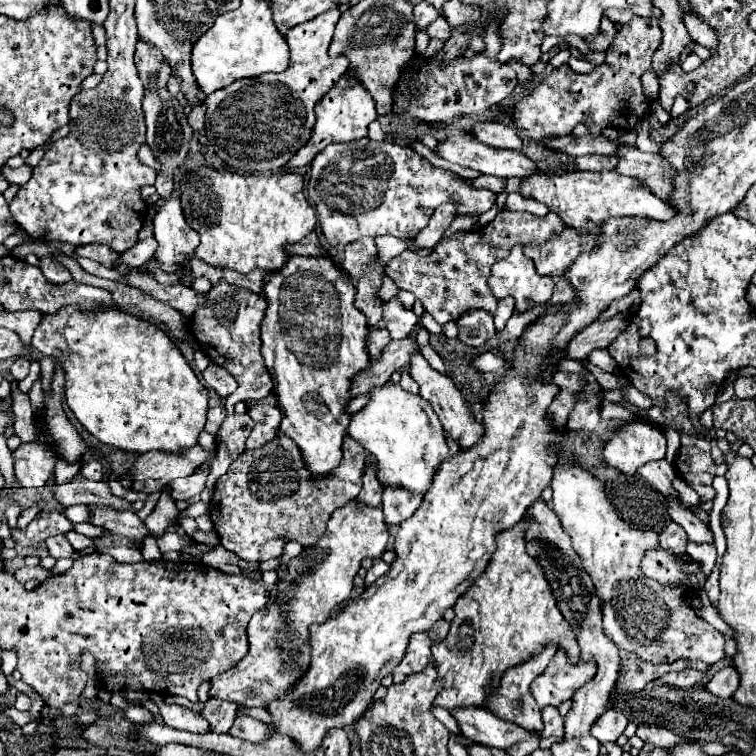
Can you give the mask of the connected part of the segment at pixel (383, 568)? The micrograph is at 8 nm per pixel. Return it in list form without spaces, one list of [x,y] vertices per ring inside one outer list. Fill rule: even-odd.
[[[375,558],[373,568],[371,568],[371,570],[367,570],[367,576],[365,576],[365,580],[363,580],[365,588],[367,588],[367,586],[371,586],[371,584],[373,584],[379,576],[383,576],[385,572],[389,572],[389,564],[387,564],[387,562],[383,562],[381,558]]]

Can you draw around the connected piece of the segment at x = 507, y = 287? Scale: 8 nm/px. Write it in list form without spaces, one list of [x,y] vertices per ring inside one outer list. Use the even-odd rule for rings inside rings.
[[[523,246],[513,248],[513,252],[493,264],[489,276],[489,288],[497,300],[511,296],[515,300],[515,312],[527,310],[527,304],[545,304],[553,294],[555,280],[543,278],[531,272],[531,260],[523,256]]]

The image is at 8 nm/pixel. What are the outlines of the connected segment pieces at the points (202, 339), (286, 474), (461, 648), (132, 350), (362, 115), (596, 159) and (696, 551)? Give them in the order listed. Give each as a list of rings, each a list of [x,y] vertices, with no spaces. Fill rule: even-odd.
[[[223,278],[211,286],[211,290],[205,294],[205,300],[207,300],[207,304],[203,308],[195,310],[195,314],[189,322],[189,330],[195,336],[195,340],[199,342],[201,350],[215,364],[227,368],[239,382],[237,392],[231,394],[225,403],[227,414],[234,414],[237,402],[261,400],[273,392],[273,380],[271,380],[269,370],[263,364],[261,338],[259,338],[259,324],[265,316],[267,304],[261,294],[253,294],[245,288],[235,288],[233,284],[225,282]]]
[[[279,430],[269,444],[239,454],[227,474],[217,480],[209,516],[221,538],[221,546],[253,562],[259,560],[259,548],[273,538],[289,536],[303,546],[313,546],[325,534],[331,514],[359,494],[363,464],[365,448],[351,436],[345,436],[341,464],[325,478],[315,480],[305,468],[297,444]]]
[[[527,514],[513,528],[507,528],[497,534],[497,538],[495,538],[497,550],[491,554],[491,560],[489,560],[485,572],[467,588],[467,592],[463,596],[459,596],[459,600],[453,606],[455,618],[451,620],[449,634],[441,642],[435,642],[431,646],[433,658],[437,662],[437,672],[439,672],[437,698],[433,702],[435,706],[443,706],[447,710],[461,708],[461,706],[483,708],[485,696],[489,692],[497,690],[501,672],[505,672],[505,668],[511,668],[517,662],[529,660],[529,656],[541,652],[541,648],[549,640],[557,642],[559,648],[563,648],[569,654],[569,660],[577,662],[581,658],[577,638],[575,638],[571,626],[567,624],[567,620],[563,618],[563,614],[559,612],[557,600],[551,592],[545,572],[541,570],[537,560],[527,554],[527,548],[525,548],[525,530],[527,530],[525,522],[527,520],[525,518],[527,518]]]
[[[63,306],[55,314],[41,318],[31,346],[53,362],[63,364],[65,402],[97,440],[137,454],[147,450],[181,452],[197,444],[197,436],[205,426],[209,390],[197,380],[175,342],[159,326],[117,306],[101,308],[101,312],[81,312],[77,306]]]
[[[347,70],[339,78],[339,82],[331,88],[331,92],[327,92],[321,98],[321,102],[317,102],[317,106],[315,106],[315,126],[313,126],[313,132],[311,132],[311,138],[307,140],[305,146],[299,148],[299,152],[293,156],[293,160],[289,160],[289,164],[285,168],[303,168],[303,166],[311,164],[315,154],[321,152],[325,146],[329,146],[333,142],[349,142],[349,140],[367,136],[367,126],[375,118],[377,118],[377,114],[375,114],[375,104],[373,104],[371,94],[353,76],[353,72]]]
[[[579,156],[575,160],[579,170],[613,170],[617,166],[617,158],[615,156]]]
[[[687,542],[687,554],[693,560],[701,560],[703,572],[709,576],[716,564],[717,551],[713,544],[695,544]]]

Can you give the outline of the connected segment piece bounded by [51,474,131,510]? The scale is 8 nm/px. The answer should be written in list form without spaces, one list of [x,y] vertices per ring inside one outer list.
[[[77,474],[71,482],[67,484],[53,484],[53,496],[59,504],[63,506],[73,506],[73,504],[105,504],[111,508],[123,508],[129,510],[131,504],[125,498],[117,498],[111,494],[105,482],[93,482]]]

